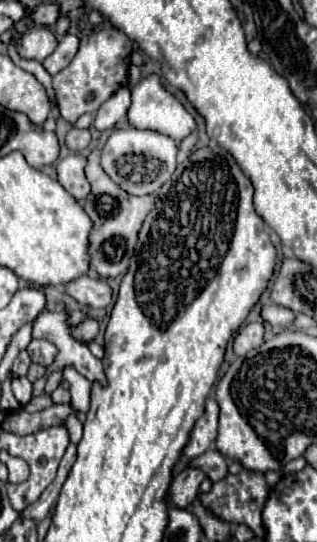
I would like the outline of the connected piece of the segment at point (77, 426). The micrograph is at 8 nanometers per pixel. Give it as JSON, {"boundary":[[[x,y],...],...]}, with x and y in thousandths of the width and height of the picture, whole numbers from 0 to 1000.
{"boundary":[[[224,764],[224,768],[199,779],[199,786],[211,790],[224,815],[230,815],[230,819],[243,819],[243,815],[249,815],[249,808],[256,808],[256,801],[262,801],[262,782],[256,782],[256,779]]]}

